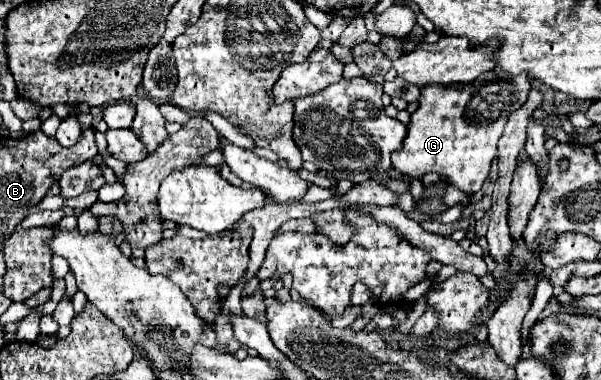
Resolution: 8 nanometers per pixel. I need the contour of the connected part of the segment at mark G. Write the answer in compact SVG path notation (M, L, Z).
M501 68L481 74L463 90L441 84L425 86L419 96L419 108L411 114L403 148L391 156L393 168L405 178L423 178L429 172L437 172L467 196L479 192L497 154L503 124L527 100L529 90L527 74L511 76Z

